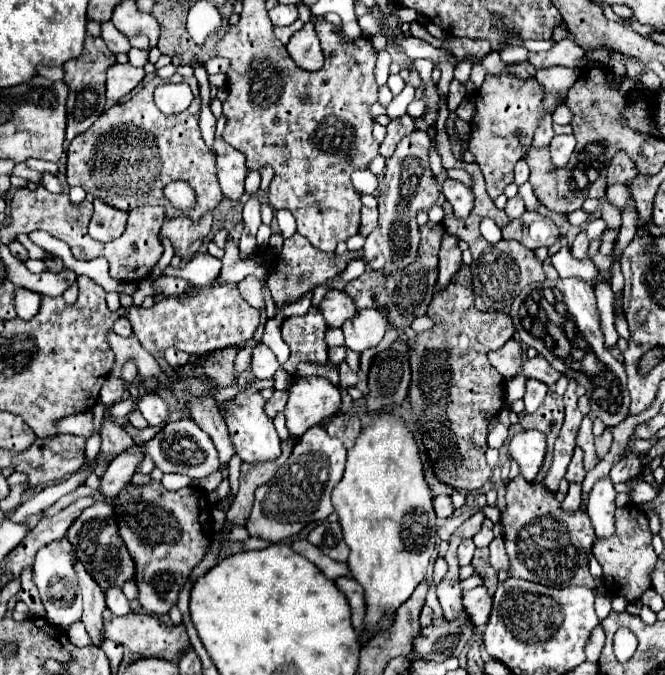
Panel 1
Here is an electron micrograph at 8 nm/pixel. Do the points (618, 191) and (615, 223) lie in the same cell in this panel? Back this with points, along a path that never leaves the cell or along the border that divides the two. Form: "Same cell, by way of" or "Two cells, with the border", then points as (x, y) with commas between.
Two cells, with the border (604, 199), (607, 199), (611, 204), (613, 204), (613, 206), (616, 206), (622, 213)

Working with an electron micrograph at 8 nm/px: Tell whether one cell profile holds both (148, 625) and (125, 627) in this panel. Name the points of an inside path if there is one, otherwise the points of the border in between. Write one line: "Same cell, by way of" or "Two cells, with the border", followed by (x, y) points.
Same cell, by way of (136, 625)

